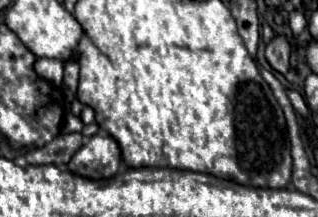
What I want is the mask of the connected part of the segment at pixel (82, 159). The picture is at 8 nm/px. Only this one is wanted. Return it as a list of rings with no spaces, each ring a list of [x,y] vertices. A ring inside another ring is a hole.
[[[95,134],[75,152],[69,170],[79,176],[115,176],[121,166],[121,148],[109,134]]]

